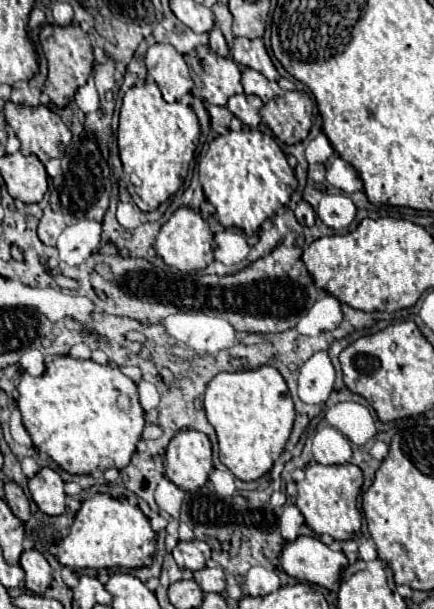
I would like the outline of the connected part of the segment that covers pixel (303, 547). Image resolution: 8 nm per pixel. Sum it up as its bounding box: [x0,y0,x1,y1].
[279,536,347,592]

